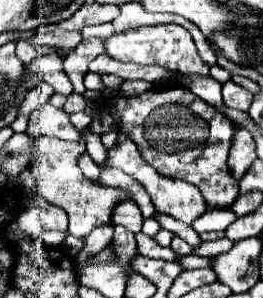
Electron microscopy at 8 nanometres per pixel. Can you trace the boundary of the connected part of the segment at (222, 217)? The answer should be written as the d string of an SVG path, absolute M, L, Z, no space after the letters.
M213 209L213 211L205 211L201 217L197 217L197 221L193 221L193 229L197 233L225 231L235 219L237 217L235 217L235 213L231 213L231 209Z

